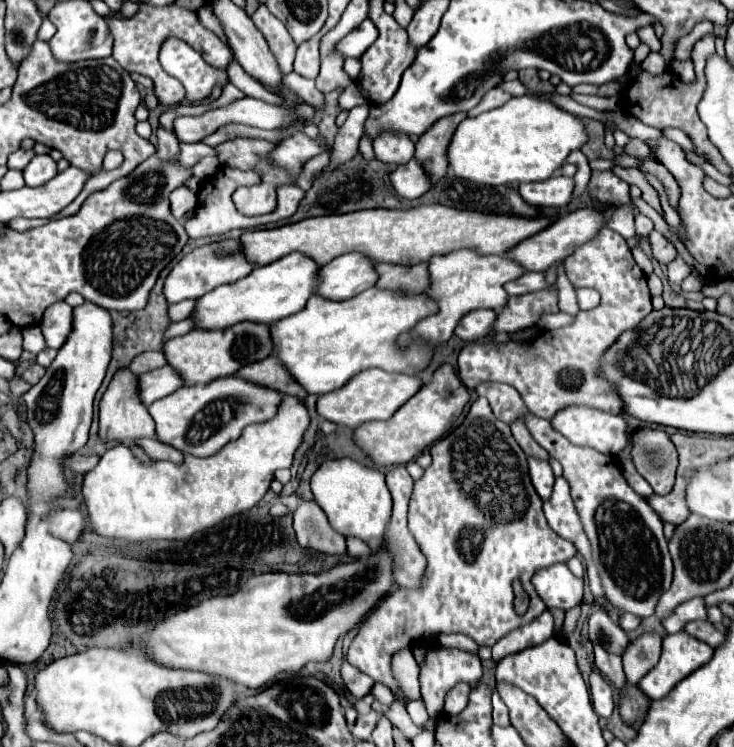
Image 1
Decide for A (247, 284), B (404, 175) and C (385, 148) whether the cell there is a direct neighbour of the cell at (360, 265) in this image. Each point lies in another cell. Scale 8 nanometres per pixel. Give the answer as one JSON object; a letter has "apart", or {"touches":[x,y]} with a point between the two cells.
{"A":{"touches":[317,279]},"B":"apart","C":"apart"}

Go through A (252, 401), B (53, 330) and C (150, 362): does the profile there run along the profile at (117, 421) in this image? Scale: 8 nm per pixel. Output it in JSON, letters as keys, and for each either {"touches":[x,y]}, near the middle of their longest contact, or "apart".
{"A":{"touches":[153,420]},"B":"apart","C":{"touches":[132,370]}}

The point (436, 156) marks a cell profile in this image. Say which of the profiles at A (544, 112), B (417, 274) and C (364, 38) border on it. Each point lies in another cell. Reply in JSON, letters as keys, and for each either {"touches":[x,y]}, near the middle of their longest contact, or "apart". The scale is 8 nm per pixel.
{"A":{"touches":[450,142]},"B":"apart","C":"apart"}

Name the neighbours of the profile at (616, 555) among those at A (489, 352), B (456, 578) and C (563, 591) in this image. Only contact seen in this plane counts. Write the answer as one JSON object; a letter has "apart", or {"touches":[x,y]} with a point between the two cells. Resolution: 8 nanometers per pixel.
{"A":{"touches":[518,393]},"B":{"touches":[492,411]},"C":"apart"}

